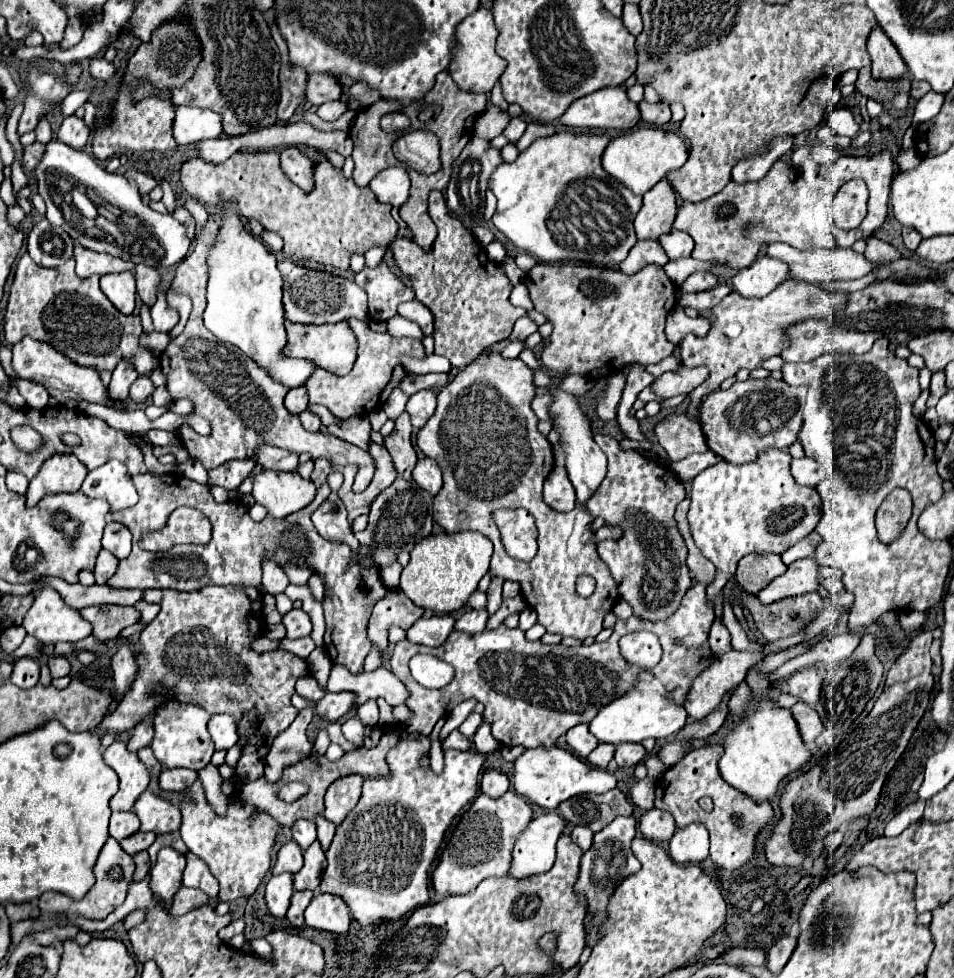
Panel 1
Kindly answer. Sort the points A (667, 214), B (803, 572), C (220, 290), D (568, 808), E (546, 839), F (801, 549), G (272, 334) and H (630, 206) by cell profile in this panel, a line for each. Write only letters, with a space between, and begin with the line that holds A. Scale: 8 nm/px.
A
B
C G
D
E
F
H

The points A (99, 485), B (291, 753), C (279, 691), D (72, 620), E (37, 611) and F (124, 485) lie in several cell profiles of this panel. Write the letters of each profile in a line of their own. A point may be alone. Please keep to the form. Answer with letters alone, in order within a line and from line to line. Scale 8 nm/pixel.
A F
B
C
D E

